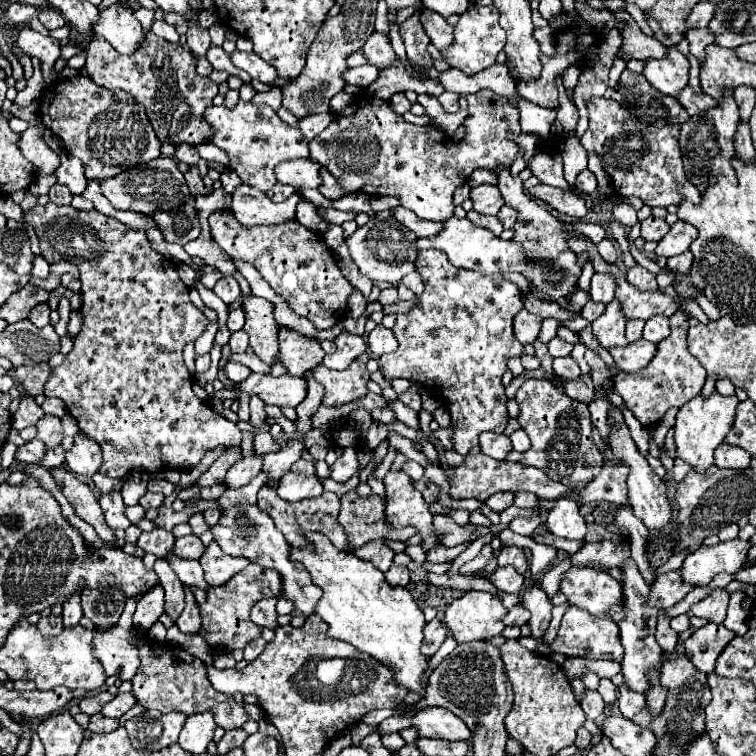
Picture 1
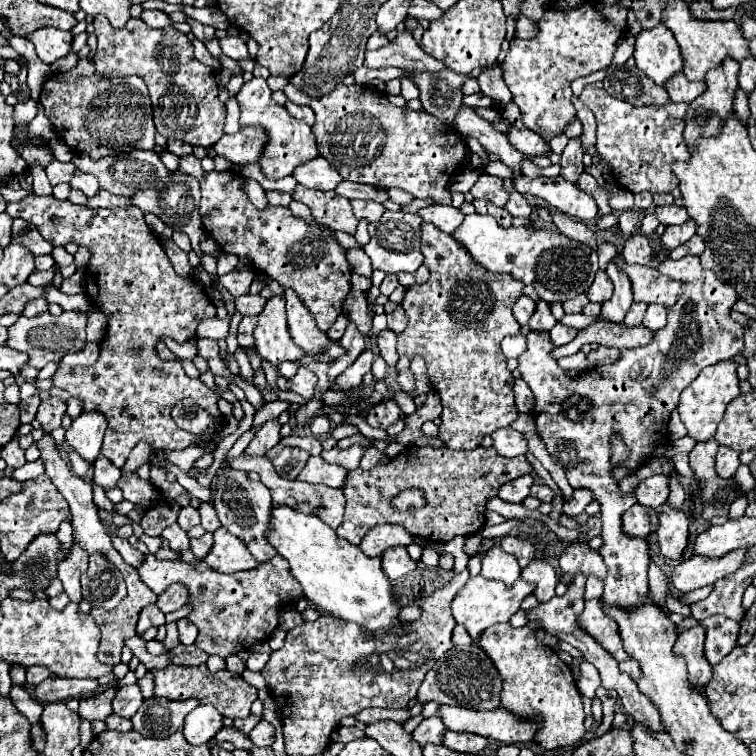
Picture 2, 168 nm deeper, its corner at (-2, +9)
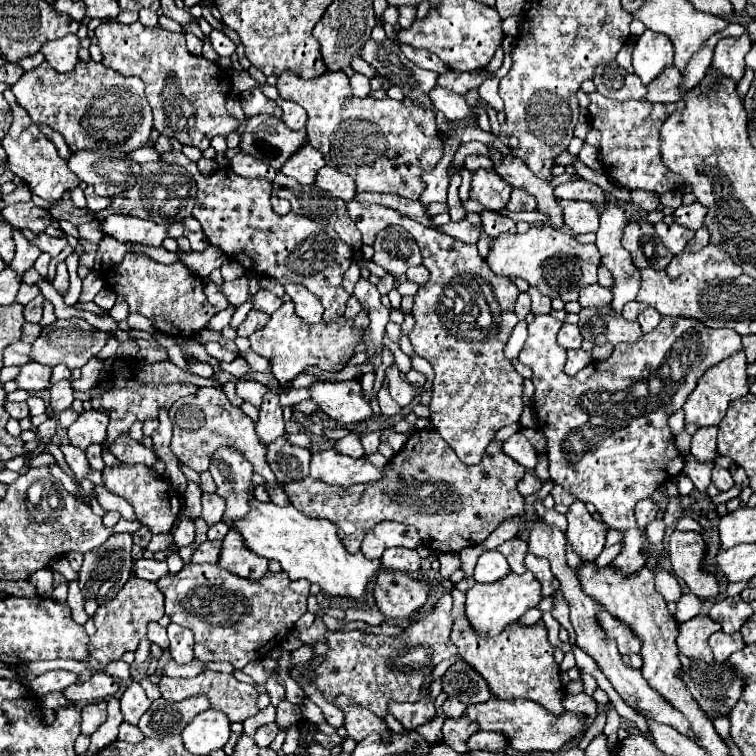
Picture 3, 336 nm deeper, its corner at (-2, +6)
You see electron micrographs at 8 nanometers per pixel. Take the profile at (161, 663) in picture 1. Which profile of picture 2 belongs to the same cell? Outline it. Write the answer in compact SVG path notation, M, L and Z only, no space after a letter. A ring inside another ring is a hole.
M170 664L166 668L150 670L150 674L154 676L154 694L156 696L164 696L168 700L196 698L196 700L200 700L200 704L216 706L218 712L222 716L228 716L228 718L246 718L246 716L250 716L250 706L258 698L256 696L256 688L248 686L240 676L234 676L228 670L224 674L216 674L214 676L206 668L206 664L188 666L188 668L180 668L176 664Z

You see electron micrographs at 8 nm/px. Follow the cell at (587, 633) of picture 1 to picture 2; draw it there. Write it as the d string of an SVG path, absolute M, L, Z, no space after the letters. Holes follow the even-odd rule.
M586 600L586 606L584 606L584 610L582 610L582 614L578 616L576 622L580 624L580 628L584 628L588 634L592 634L592 638L598 644L602 644L602 648L616 662L624 662L624 660L630 658L628 652L622 646L616 620L606 616L600 600Z

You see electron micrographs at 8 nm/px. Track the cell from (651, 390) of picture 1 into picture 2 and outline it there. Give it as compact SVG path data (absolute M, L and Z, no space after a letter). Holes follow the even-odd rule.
M684 256L680 260L670 260L666 258L658 270L666 276L676 276L678 280L684 282L684 292L680 300L668 310L668 324L654 334L654 340L648 346L642 348L632 348L624 350L618 358L618 362L610 366L600 366L594 370L586 370L580 374L578 380L568 380L566 372L556 364L556 360L550 356L552 352L552 342L544 334L530 332L528 338L528 348L526 352L518 358L518 370L522 380L530 386L534 394L534 414L536 414L536 426L538 434L544 440L550 456L556 458L558 464L564 464L566 476L572 488L588 488L594 494L594 500L600 502L602 506L602 548L600 554L604 562L608 564L608 576L604 580L604 592L602 600L610 606L618 606L622 610L636 610L640 608L646 598L648 598L648 542L646 538L632 538L626 536L620 528L622 522L622 512L626 512L630 506L636 504L634 494L622 496L618 482L612 478L612 466L610 466L610 432L618 430L624 436L624 442L630 448L630 458L624 462L624 466L636 470L646 458L650 456L662 456L664 454L664 444L668 444L668 420L672 410L678 406L682 390L710 364L716 364L720 360L728 360L736 354L742 352L744 340L744 328L728 318L728 312L732 304L736 302L736 292L730 284L722 282L712 270L704 270L700 266L698 256Z

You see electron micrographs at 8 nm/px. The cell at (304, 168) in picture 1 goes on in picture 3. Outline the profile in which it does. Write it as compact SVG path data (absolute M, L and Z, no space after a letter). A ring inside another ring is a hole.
M324 167L316 175L316 185L328 193L332 193L338 199L344 199L346 203L356 197L356 183L352 177L334 171L332 167Z

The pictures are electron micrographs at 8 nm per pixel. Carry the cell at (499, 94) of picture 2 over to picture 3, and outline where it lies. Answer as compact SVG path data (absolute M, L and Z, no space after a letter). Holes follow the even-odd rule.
M494 77L494 79L486 79L478 88L478 93L480 97L486 101L488 105L492 105L496 111L502 111L502 109L504 109L504 103L502 103L502 99L500 99L500 95L498 95L498 79L496 79L496 77Z

